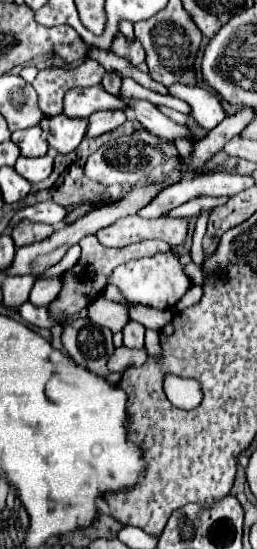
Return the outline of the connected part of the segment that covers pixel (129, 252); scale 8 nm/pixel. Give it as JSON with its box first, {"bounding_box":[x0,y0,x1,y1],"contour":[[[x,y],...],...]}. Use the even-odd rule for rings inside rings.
{"bounding_box":[50,235,168,325],"contour":[[[88,235],[82,239],[82,257],[76,265],[76,271],[70,269],[62,275],[62,291],[58,295],[58,299],[54,303],[50,303],[50,313],[60,319],[60,323],[64,325],[66,323],[66,317],[82,311],[88,307],[88,303],[92,299],[96,299],[104,287],[106,287],[106,277],[108,273],[118,267],[120,263],[126,263],[130,259],[140,259],[140,257],[146,257],[146,255],[156,255],[160,251],[168,251],[168,245],[164,241],[140,241],[140,243],[134,243],[134,245],[128,245],[128,247],[120,247],[120,249],[108,249],[104,245],[98,243],[96,235]],[[78,273],[78,275],[76,275]]]}

